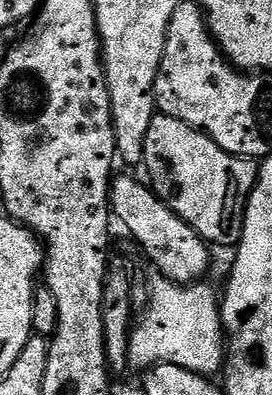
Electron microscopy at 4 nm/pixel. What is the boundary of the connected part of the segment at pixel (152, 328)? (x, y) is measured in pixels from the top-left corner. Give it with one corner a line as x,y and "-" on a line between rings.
161,275
154,279
149,284
147,313
131,334
128,365
146,370
156,364
172,364
191,368
199,376
214,377
225,363
225,333
217,292
207,282
175,284

